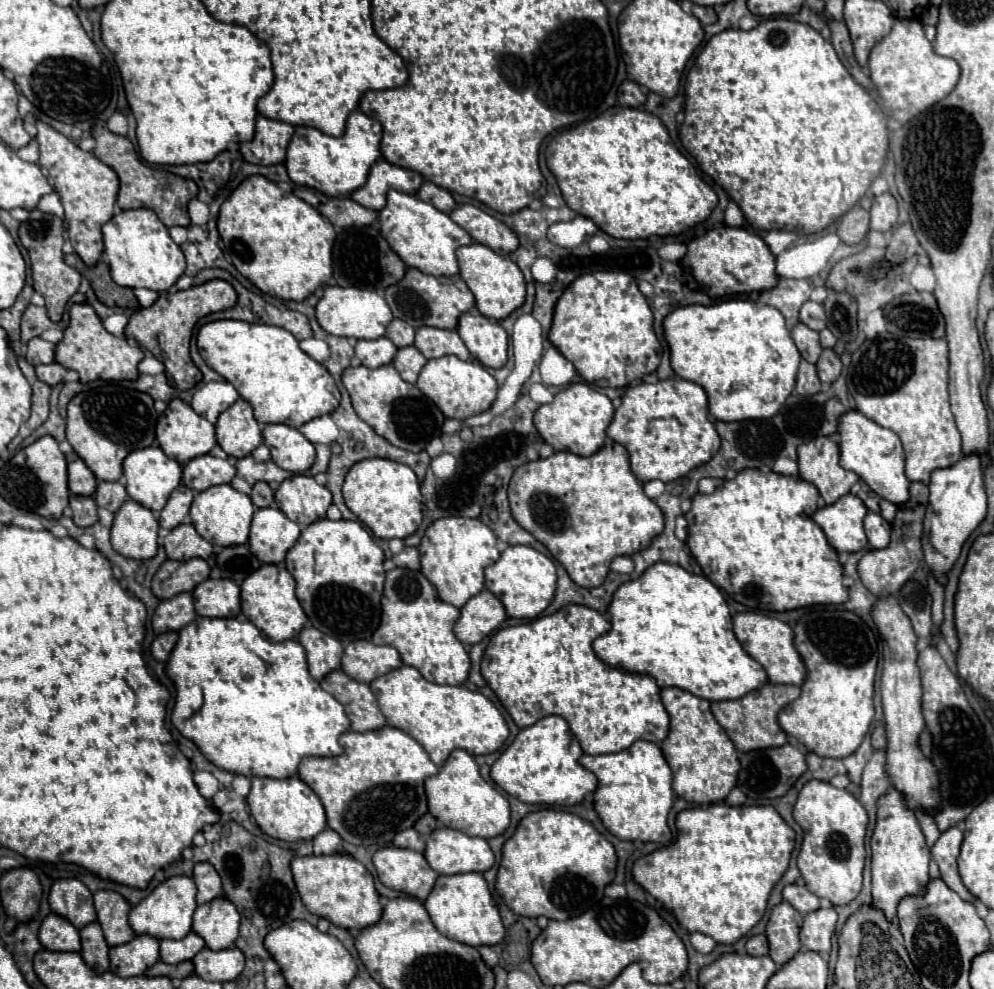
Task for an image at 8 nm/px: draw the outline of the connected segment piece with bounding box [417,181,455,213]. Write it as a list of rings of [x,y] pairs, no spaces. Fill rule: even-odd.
[[[425,181],[421,185],[421,189],[417,191],[417,197],[421,201],[429,201],[431,205],[437,205],[437,209],[441,209],[443,213],[451,213],[455,209],[455,199],[451,197],[451,193],[443,187],[437,187],[431,181]]]

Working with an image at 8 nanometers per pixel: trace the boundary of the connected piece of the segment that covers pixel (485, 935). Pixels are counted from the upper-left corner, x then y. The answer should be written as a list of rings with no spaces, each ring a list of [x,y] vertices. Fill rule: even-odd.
[[[459,873],[459,875],[441,875],[425,899],[425,909],[433,919],[437,931],[453,941],[481,947],[497,945],[505,937],[505,927],[501,915],[491,897],[489,885],[481,873]]]

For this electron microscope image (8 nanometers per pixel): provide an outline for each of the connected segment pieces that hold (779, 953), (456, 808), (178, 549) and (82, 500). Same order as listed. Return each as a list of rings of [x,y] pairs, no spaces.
[[[787,901],[773,907],[769,923],[767,923],[767,939],[769,939],[769,957],[781,967],[789,961],[799,949],[799,931],[803,925],[803,915],[791,907]]]
[[[455,749],[445,761],[445,765],[439,769],[439,773],[425,781],[425,793],[429,801],[429,813],[443,827],[457,829],[461,833],[469,833],[469,837],[483,839],[497,837],[509,827],[509,801],[481,777],[479,765],[463,749]]]
[[[183,523],[169,531],[169,535],[163,539],[163,547],[167,551],[169,559],[185,561],[193,557],[207,559],[213,553],[213,545],[207,543],[191,523]]]
[[[71,495],[69,505],[73,509],[73,521],[79,527],[91,527],[97,523],[97,503],[93,497],[81,497],[81,495]]]

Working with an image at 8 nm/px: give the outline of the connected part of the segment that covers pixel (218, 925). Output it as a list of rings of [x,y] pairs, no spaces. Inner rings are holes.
[[[217,897],[211,903],[199,905],[193,915],[193,931],[201,935],[213,951],[233,947],[239,933],[239,913],[231,901]]]

